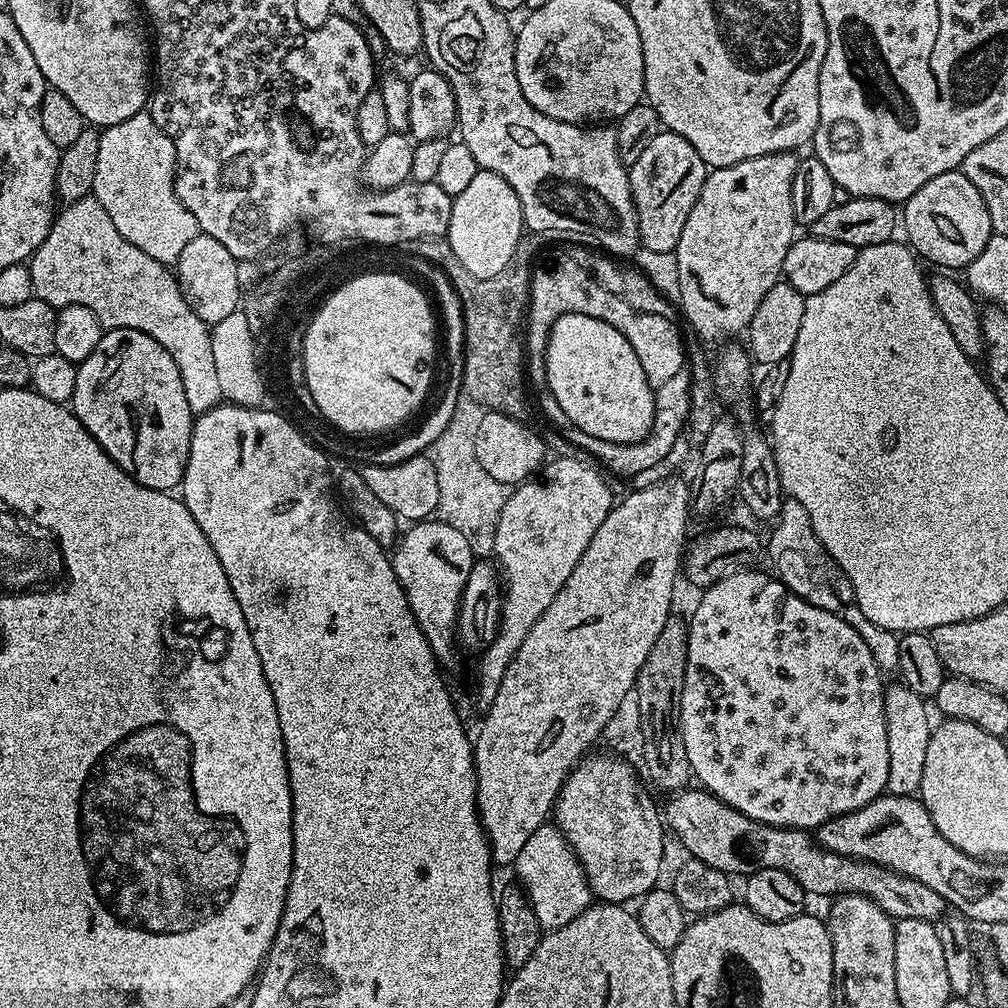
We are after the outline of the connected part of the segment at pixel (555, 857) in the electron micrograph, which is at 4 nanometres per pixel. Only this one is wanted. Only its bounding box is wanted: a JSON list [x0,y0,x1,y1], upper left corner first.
[514,822,594,929]

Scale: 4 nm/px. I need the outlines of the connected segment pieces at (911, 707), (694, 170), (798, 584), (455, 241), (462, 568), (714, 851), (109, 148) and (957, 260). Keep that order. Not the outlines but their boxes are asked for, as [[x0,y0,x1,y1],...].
[[884,687,932,796],[628,130,709,253],[766,497,855,613],[446,170,525,278],[391,518,474,669],[662,786,946,922],[91,111,198,265],[902,170,994,270]]

